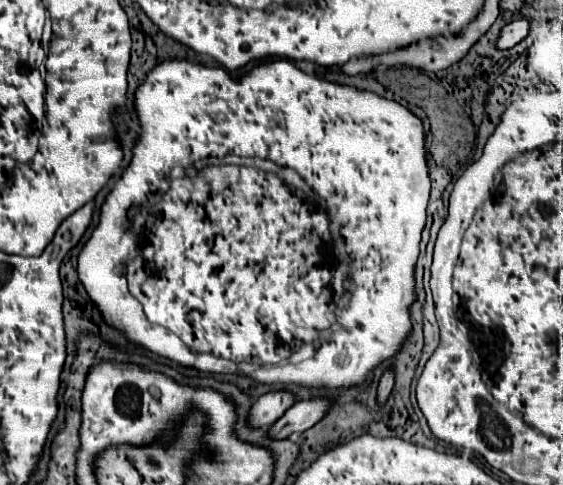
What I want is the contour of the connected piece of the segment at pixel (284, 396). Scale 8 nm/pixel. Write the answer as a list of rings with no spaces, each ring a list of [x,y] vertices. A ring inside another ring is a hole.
[[[269,392],[253,402],[247,422],[251,428],[269,426],[277,418],[281,418],[291,404],[293,404],[293,396],[289,392]]]

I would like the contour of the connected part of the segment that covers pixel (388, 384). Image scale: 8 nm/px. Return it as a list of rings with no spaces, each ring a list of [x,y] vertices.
[[[387,370],[379,382],[379,388],[377,388],[377,404],[383,406],[391,394],[391,388],[393,388],[393,370]]]

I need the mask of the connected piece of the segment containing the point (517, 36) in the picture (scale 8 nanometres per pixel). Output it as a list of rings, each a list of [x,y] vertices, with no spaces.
[[[515,20],[501,30],[501,34],[495,42],[495,48],[497,50],[509,50],[515,44],[519,44],[527,36],[527,32],[529,32],[529,22],[527,20]]]

